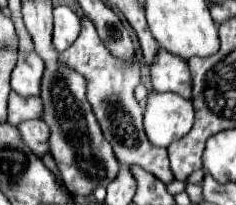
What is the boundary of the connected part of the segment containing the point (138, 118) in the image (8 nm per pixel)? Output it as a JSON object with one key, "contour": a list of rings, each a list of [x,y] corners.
{"contour":[[[83,18],[83,28],[79,38],[73,42],[71,48],[61,52],[61,62],[71,66],[73,70],[81,72],[87,80],[87,98],[93,106],[93,112],[101,124],[103,134],[107,136],[109,144],[113,146],[115,156],[119,158],[119,152],[125,154],[127,164],[139,164],[151,174],[155,174],[161,182],[169,184],[175,180],[171,168],[169,168],[169,158],[167,158],[167,148],[153,146],[145,132],[143,132],[143,110],[133,98],[133,90],[139,84],[139,64],[133,62],[131,66],[125,62],[119,62],[119,58],[113,58],[109,50],[103,46],[101,38],[95,32],[95,26],[91,20]]]}

